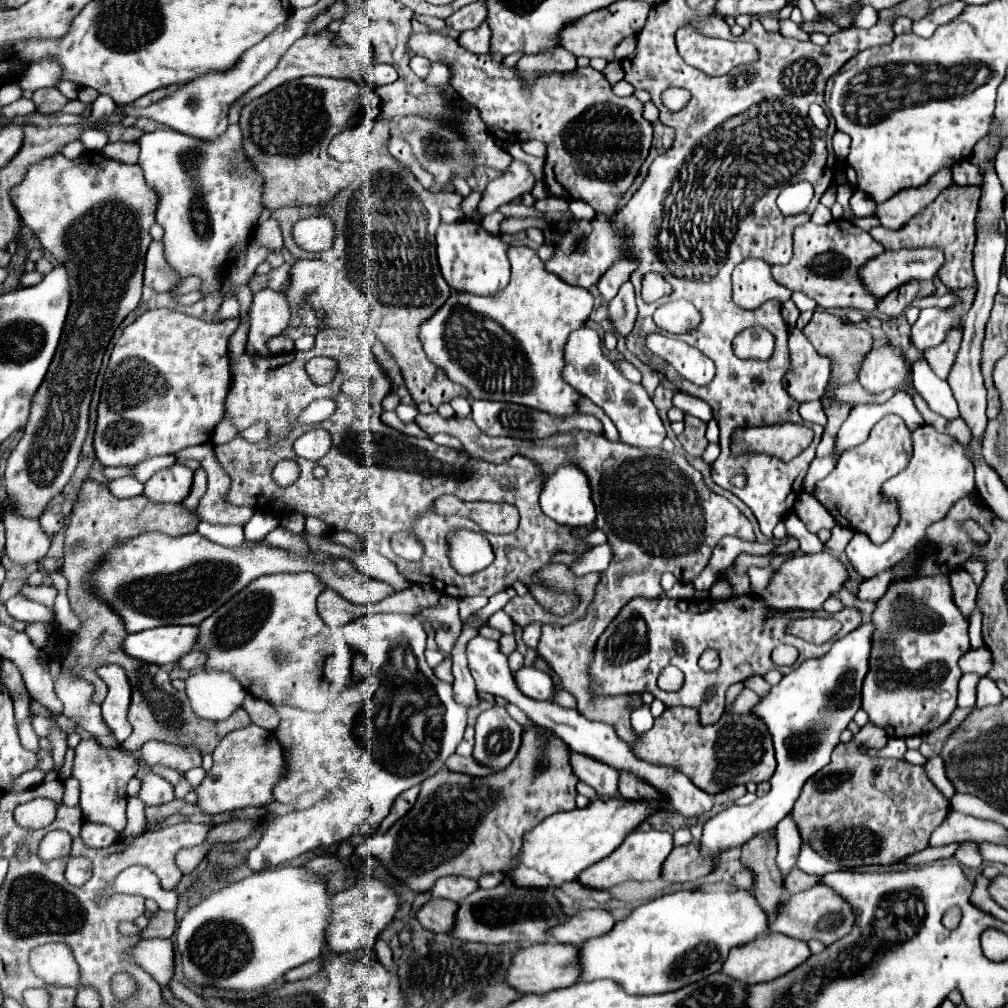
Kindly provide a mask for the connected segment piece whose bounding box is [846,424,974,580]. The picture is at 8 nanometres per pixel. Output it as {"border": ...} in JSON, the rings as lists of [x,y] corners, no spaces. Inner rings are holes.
{"border":[[[924,424],[912,432],[912,442],[914,442],[914,456],[910,464],[900,474],[892,476],[882,484],[882,496],[886,500],[894,498],[900,514],[894,534],[884,544],[874,544],[866,534],[856,532],[850,544],[846,546],[846,552],[852,552],[854,570],[864,580],[888,570],[892,564],[900,562],[912,550],[922,550],[926,528],[942,520],[958,498],[974,490],[974,466],[966,458],[966,452],[956,438],[940,434],[928,424]]]}

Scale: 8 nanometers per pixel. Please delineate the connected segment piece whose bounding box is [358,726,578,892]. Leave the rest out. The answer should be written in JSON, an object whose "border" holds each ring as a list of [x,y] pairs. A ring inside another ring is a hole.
{"border":[[[534,726],[530,730],[524,730],[520,752],[512,760],[512,764],[496,774],[476,778],[442,768],[442,772],[436,772],[432,778],[426,778],[422,782],[418,800],[410,808],[410,812],[406,812],[406,816],[402,816],[388,832],[368,836],[364,840],[368,848],[362,844],[358,852],[362,856],[374,854],[386,864],[394,878],[402,880],[406,886],[418,892],[428,892],[438,878],[448,874],[480,878],[482,874],[508,872],[510,868],[514,868],[514,860],[518,856],[518,850],[522,848],[524,832],[530,832],[530,828],[534,828],[534,824],[540,824],[546,816],[576,808],[578,778],[570,770],[566,752],[566,744],[550,734],[550,730]]]}

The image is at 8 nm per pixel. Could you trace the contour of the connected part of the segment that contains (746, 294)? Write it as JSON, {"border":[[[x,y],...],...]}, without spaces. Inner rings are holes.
{"border":[[[744,260],[738,264],[732,274],[732,284],[734,302],[742,308],[758,308],[768,300],[784,302],[792,296],[786,286],[772,278],[770,266],[762,260]]]}

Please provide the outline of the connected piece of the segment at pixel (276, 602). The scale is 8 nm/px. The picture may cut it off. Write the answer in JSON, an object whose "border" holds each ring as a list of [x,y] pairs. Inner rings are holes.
{"border":[[[312,572],[258,576],[200,624],[196,648],[208,654],[206,668],[232,672],[246,692],[270,704],[288,704],[300,710],[318,712],[322,700],[320,690],[328,690],[324,660],[330,628],[316,614],[316,598],[324,588],[326,586],[318,582],[318,576],[312,576]]]}

